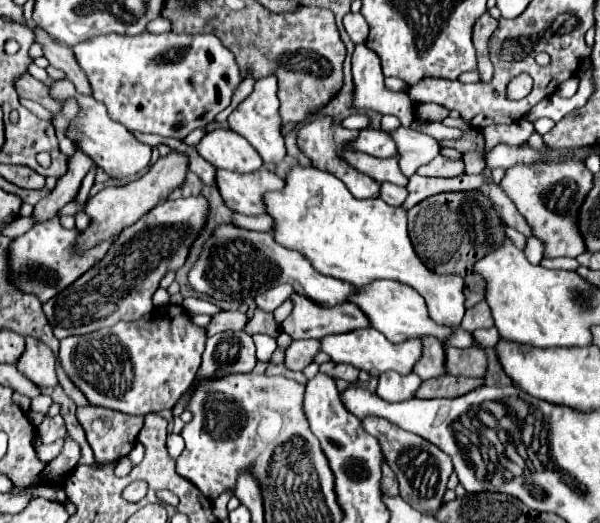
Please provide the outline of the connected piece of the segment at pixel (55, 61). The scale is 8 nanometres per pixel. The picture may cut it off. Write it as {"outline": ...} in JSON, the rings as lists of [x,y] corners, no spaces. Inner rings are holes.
{"outline":[[[36,29],[36,41],[44,45],[44,55],[50,61],[52,67],[62,69],[66,73],[66,77],[74,83],[76,91],[80,91],[80,95],[92,95],[88,77],[80,71],[80,65],[76,63],[76,57],[72,55],[72,49],[60,43],[54,43],[44,31]]]}

